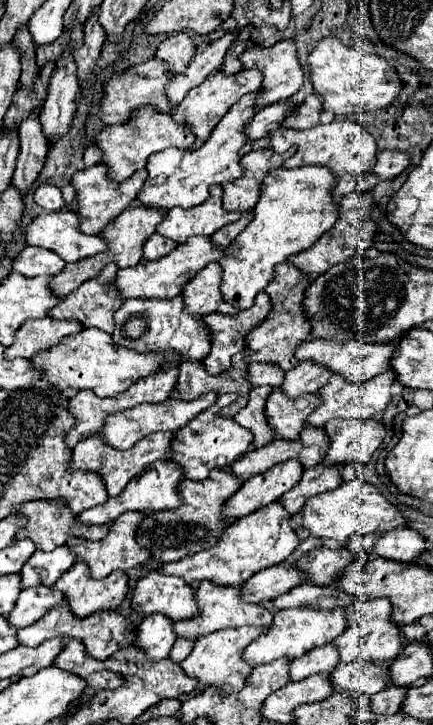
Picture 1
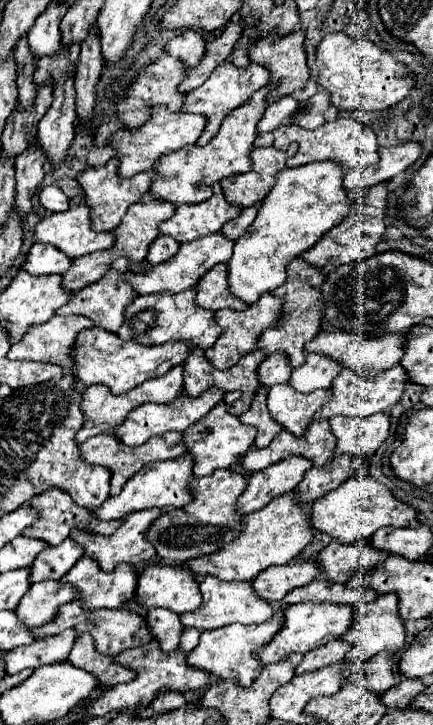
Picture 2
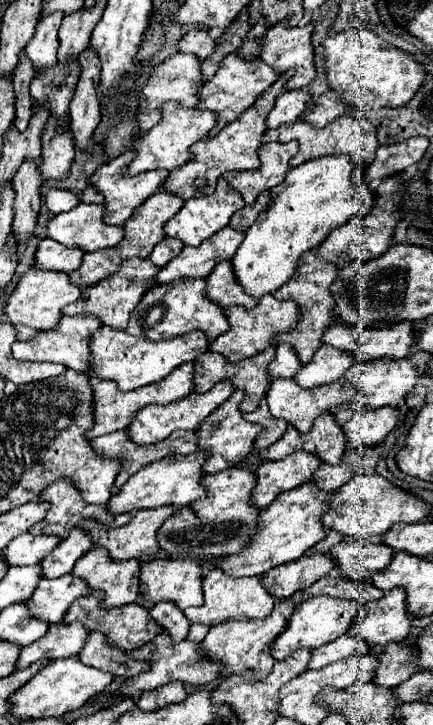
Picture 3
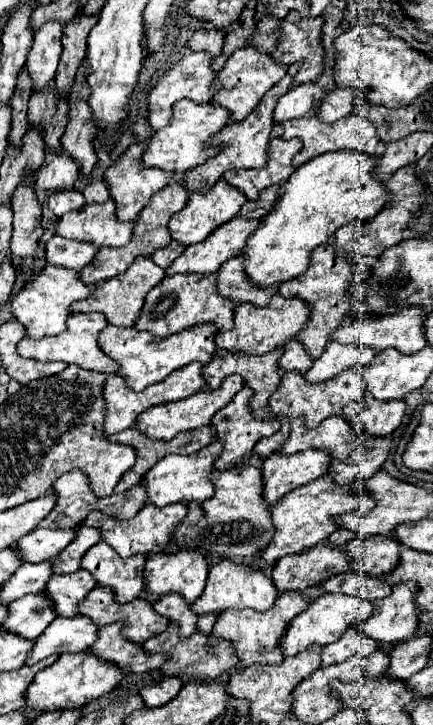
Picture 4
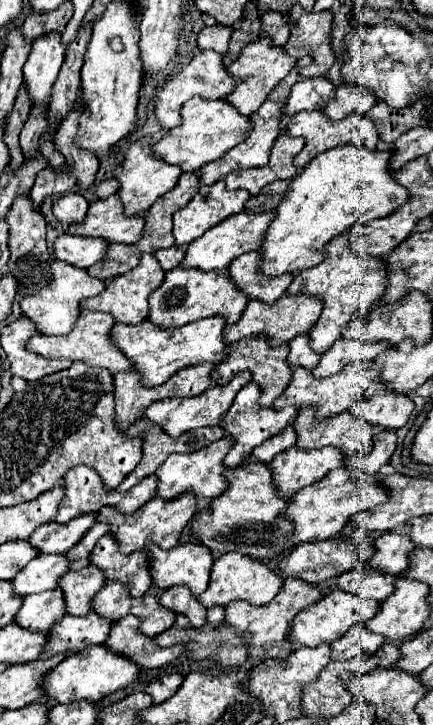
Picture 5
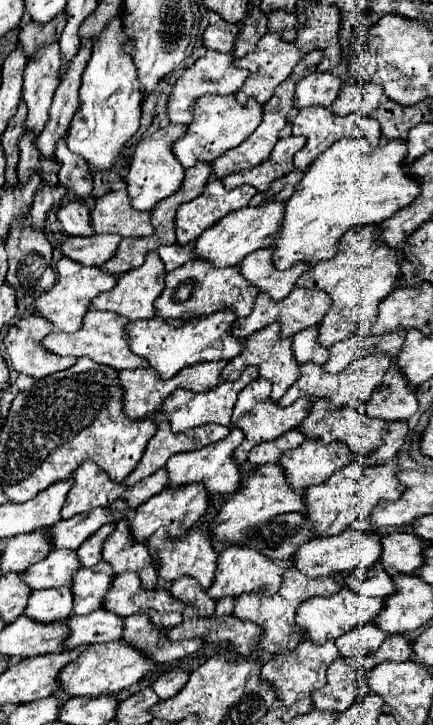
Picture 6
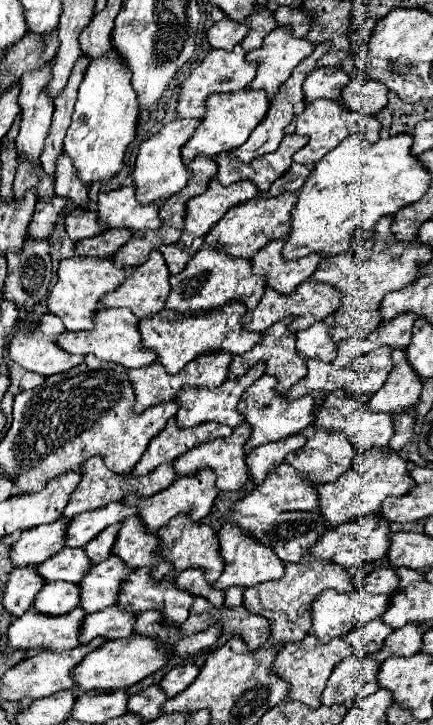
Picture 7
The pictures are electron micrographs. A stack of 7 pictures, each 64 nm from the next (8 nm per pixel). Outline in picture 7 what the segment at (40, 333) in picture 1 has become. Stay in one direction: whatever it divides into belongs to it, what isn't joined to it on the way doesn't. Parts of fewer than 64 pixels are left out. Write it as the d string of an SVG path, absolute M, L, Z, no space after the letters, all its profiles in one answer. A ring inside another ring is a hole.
M104 308L96 312L96 328L88 332L64 332L56 342L70 354L94 354L100 360L116 362L126 368L142 368L156 362L156 352L144 348L140 344L140 332L136 330L136 322L140 322L126 308Z

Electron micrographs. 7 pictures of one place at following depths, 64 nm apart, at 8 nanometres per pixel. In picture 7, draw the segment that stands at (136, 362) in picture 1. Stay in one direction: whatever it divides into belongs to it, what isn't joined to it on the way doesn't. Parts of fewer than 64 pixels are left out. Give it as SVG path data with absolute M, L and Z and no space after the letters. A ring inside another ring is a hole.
M242 300L228 302L220 308L214 308L212 312L198 312L198 314L188 314L180 316L180 312L158 312L156 316L144 318L138 322L140 334L142 334L142 344L146 348L152 348L158 352L158 362L164 364L166 372L176 374L180 372L190 360L204 352L214 352L214 350L224 350L230 354L242 354L260 344L262 332L252 332L246 330L240 318L246 314L246 304Z

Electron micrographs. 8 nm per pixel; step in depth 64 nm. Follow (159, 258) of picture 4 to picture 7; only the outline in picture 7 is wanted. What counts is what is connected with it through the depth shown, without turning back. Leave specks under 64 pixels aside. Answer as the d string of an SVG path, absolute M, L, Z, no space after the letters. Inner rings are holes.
M196 242L194 246L186 246L186 244L172 244L172 246L160 246L160 252L164 254L164 260L170 268L170 274L176 276L180 270L184 270L186 262L194 256L194 252L200 248L200 244Z

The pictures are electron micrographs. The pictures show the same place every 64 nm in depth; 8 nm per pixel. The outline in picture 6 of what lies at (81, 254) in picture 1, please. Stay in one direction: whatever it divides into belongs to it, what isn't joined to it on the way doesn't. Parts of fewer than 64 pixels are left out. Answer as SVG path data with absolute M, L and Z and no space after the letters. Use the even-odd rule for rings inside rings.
M116 190L100 196L92 210L94 232L112 232L124 238L148 236L152 228L150 212L140 212L128 204L128 190Z

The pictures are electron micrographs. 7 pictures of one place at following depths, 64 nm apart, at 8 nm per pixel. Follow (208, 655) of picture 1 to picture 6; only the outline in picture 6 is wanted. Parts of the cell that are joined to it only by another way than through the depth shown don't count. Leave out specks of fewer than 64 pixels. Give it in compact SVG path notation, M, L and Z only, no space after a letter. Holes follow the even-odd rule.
M294 566L286 568L282 574L282 586L274 596L260 596L258 592L252 594L244 594L236 598L234 604L234 616L242 618L242 620L252 620L256 624L260 624L264 628L262 640L260 640L260 648L264 652L276 654L280 650L294 650L298 642L304 640L304 630L300 630L296 624L296 610L300 608L302 602L306 602L308 598L314 596L326 596L326 594L336 594L344 588L342 582L338 582L334 576L326 576L326 578L318 578L318 580L310 580L308 576L302 576L302 572Z

